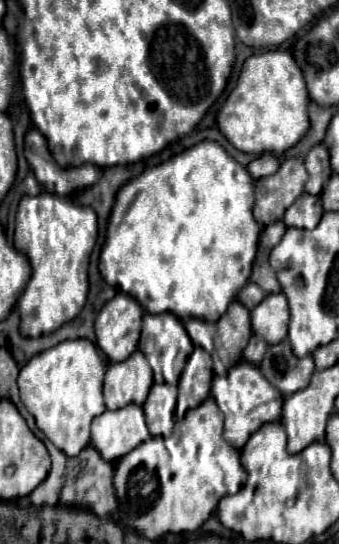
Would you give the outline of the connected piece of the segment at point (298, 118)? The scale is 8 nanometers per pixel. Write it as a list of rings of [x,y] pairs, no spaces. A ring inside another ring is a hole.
[[[266,51],[244,61],[234,91],[218,111],[216,123],[226,139],[244,153],[282,155],[294,147],[308,129],[308,91],[294,57],[288,51]]]

